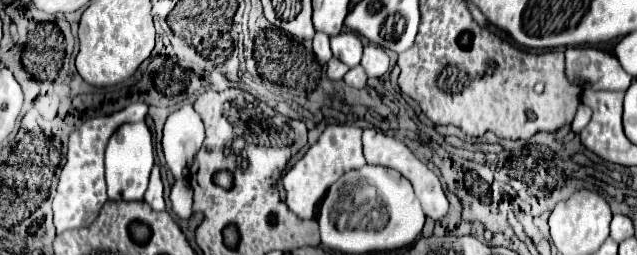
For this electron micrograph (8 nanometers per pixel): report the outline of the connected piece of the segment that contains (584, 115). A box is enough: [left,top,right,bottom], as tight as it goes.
[573,105,591,133]

